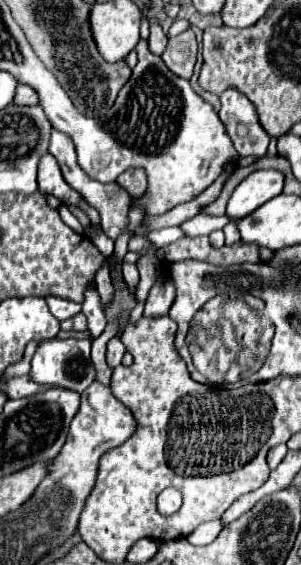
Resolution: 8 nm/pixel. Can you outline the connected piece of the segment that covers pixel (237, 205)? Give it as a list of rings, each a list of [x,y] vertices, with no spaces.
[[[260,169],[250,173],[232,193],[228,201],[228,217],[242,219],[256,211],[260,205],[270,201],[272,197],[280,195],[284,187],[284,175],[276,169]]]

